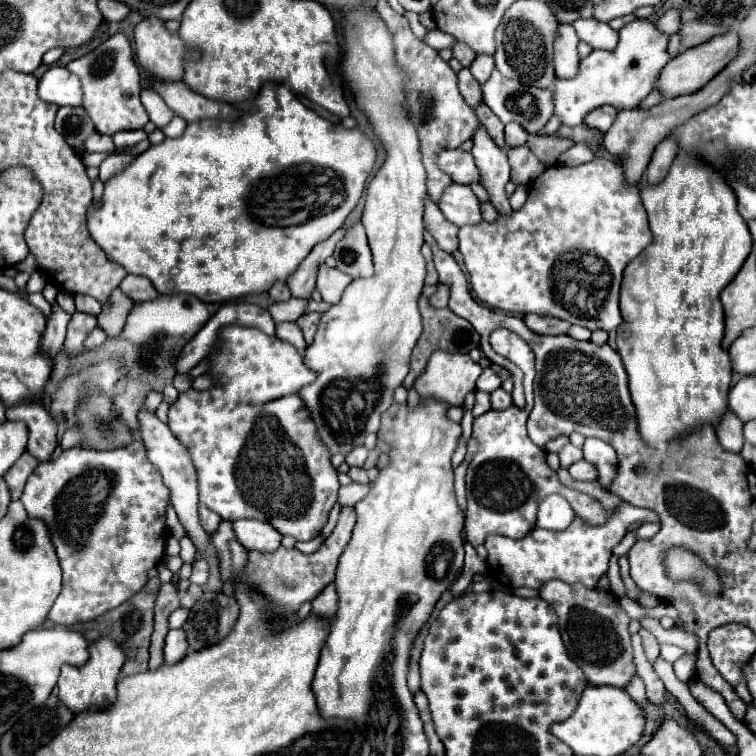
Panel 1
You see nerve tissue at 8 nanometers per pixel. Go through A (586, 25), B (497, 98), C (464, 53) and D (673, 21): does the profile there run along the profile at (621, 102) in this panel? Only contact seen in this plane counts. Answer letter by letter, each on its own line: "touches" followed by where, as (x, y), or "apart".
A: touches (613, 48)
B: touches (552, 100)
C: apart
D: touches (659, 30)

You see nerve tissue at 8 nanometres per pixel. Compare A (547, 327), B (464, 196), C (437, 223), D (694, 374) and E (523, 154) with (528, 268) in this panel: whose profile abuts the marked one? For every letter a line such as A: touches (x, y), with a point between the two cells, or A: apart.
A: touches (548, 316)
B: touches (470, 224)
C: touches (457, 238)
D: touches (634, 257)
E: touches (537, 176)

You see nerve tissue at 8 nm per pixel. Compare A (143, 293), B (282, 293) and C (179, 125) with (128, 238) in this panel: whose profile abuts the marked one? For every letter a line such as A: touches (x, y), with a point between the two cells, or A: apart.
A: touches (146, 278)
B: touches (275, 282)
C: touches (178, 136)

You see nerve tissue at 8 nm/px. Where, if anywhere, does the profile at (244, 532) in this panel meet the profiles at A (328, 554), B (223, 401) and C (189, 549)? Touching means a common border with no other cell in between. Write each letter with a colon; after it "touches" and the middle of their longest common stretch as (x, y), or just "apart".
A: touches (264, 552)
B: touches (260, 520)
C: apart

